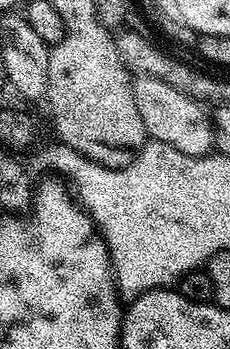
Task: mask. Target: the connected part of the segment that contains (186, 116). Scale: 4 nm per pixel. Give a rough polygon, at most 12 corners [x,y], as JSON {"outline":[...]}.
{"outline":[[162,79],[133,85],[151,139],[206,156],[205,105]]}

